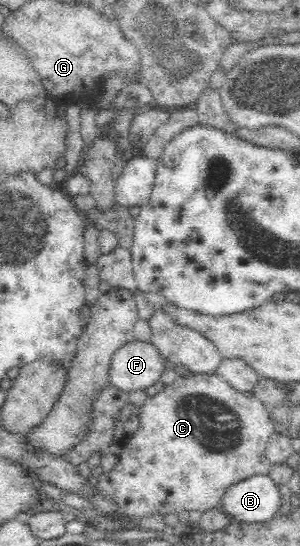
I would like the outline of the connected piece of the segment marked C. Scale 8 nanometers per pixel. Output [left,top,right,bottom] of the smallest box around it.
[93,372,274,521]

